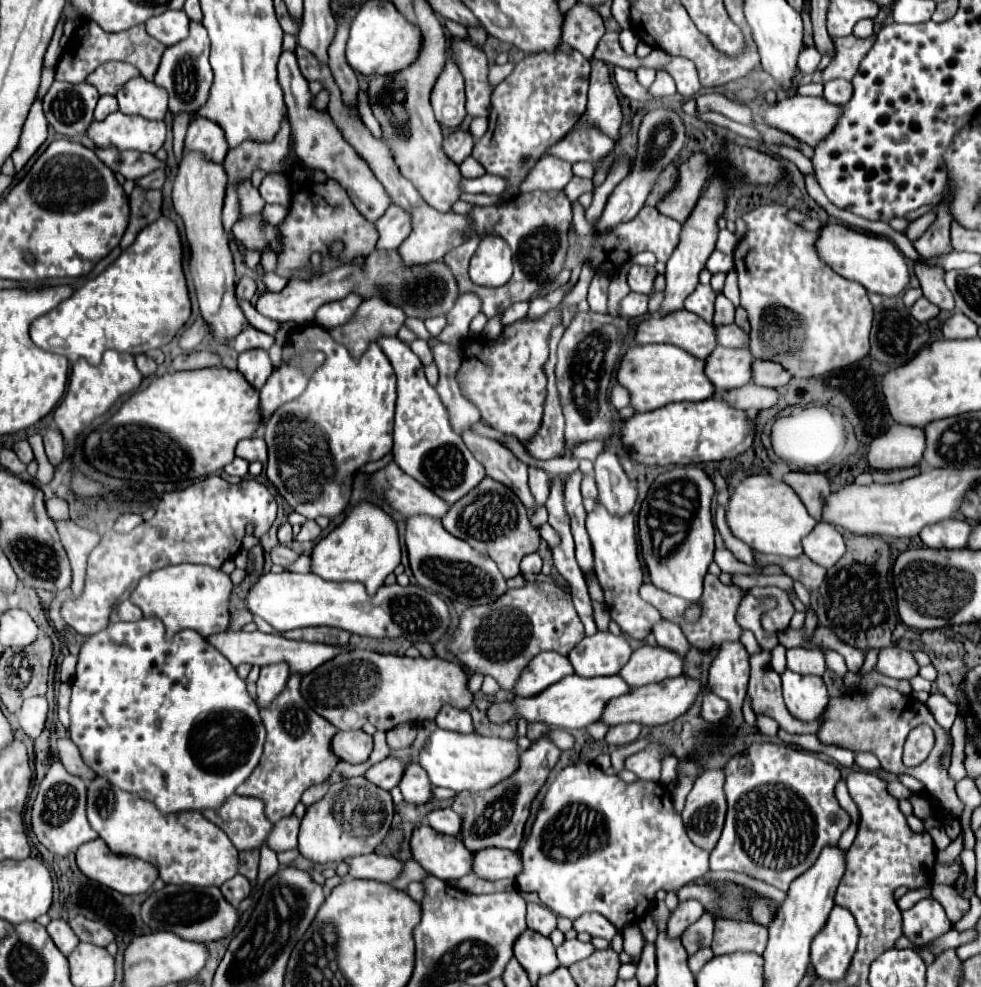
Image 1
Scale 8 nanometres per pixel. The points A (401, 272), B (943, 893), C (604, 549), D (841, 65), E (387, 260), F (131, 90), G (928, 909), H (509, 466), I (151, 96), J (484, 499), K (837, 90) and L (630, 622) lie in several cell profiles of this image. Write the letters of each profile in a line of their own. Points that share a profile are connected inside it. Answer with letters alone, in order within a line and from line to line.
A E
B
C L
D
F I
G
H
J
K

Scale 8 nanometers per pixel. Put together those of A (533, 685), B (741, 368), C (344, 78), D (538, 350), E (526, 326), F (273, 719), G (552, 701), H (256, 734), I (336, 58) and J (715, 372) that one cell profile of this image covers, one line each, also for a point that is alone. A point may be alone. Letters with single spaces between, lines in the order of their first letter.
A
B J
C I
D E
F
G
H

